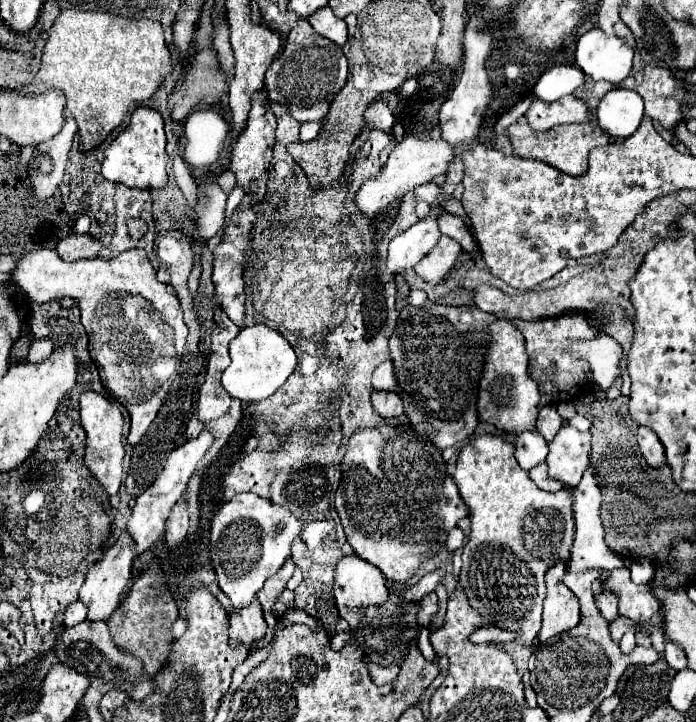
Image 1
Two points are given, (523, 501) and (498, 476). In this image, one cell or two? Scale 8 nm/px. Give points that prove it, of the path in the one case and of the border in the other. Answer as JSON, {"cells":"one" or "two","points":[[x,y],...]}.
{"cells":"one","points":[[508,491]]}

